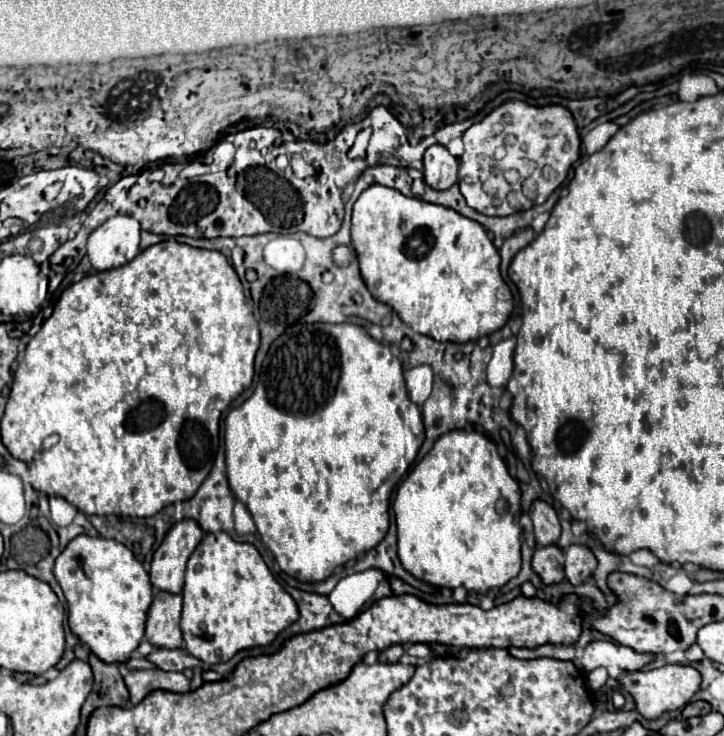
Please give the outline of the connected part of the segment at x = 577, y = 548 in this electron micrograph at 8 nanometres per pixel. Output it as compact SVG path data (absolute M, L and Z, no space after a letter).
M571 544L565 548L565 576L573 586L585 582L597 566L597 558L583 544Z

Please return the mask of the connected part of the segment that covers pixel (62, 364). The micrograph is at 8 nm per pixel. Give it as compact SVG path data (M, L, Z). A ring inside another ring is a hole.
M175 240L159 242L139 252L131 262L89 274L79 282L71 284L63 290L61 298L57 300L53 314L43 322L41 330L31 338L25 348L25 356L19 362L19 368L13 374L11 394L5 406L5 414L1 420L1 438L7 450L29 464L31 472L31 486L45 494L63 496L69 500L77 510L83 514L125 514L125 516L153 516L163 506L173 504L177 500L187 500L197 492L201 480L209 474L213 452L219 444L219 418L221 412L235 400L243 390L247 390L253 382L253 358L259 348L259 326L253 316L253 301L250 293L244 289L239 276L235 274L229 260L217 250L203 250L193 248L187 244L179 244ZM49 434L59 434L59 442L43 452L41 444Z

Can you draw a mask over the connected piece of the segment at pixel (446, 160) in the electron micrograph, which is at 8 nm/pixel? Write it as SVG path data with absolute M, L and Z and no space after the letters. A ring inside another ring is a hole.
M433 144L423 158L423 174L431 188L447 190L457 182L457 158L453 158L445 146Z

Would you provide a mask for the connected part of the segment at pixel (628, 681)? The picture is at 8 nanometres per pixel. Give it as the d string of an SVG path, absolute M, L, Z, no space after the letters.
M665 664L661 668L653 670L637 670L637 672L627 672L621 680L621 690L631 694L637 706L637 712L641 712L645 718L659 718L663 712L671 712L677 708L683 708L695 692L699 690L701 684L701 674L695 666L691 664Z

